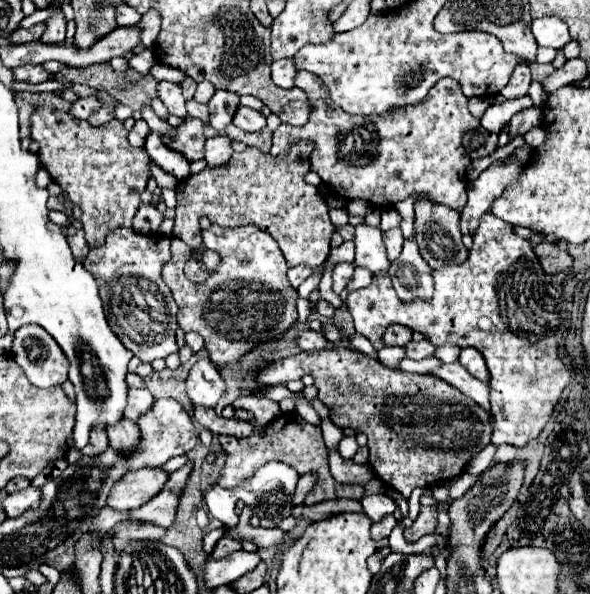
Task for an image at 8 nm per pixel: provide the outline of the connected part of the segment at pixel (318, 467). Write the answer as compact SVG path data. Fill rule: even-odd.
M296 412L280 414L266 428L258 428L254 424L254 434L250 438L244 438L244 440L238 440L234 436L220 436L220 444L228 454L226 466L224 466L224 470L218 478L218 484L224 486L224 488L233 488L241 484L243 480L251 477L260 468L260 464L270 462L270 460L280 460L280 462L286 462L288 466L296 468L300 474L318 472L318 480L316 480L312 492L304 500L306 506L312 506L312 504L318 504L318 502L324 502L324 500L338 500L338 498L360 500L364 496L364 486L360 486L360 484L338 484L332 478L330 466L328 466L328 448L322 440L320 426L308 424Z

